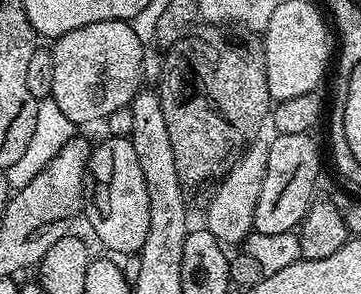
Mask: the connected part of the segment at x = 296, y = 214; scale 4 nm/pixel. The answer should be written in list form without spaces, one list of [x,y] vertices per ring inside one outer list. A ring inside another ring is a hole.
[[[285,133],[273,136],[268,147],[268,162],[266,163],[266,179],[262,179],[262,195],[258,195],[258,207],[254,207],[255,232],[262,235],[282,235],[299,230],[301,221],[308,214],[316,189],[316,180],[320,177],[320,149],[316,146],[315,136],[299,133],[286,135]]]

